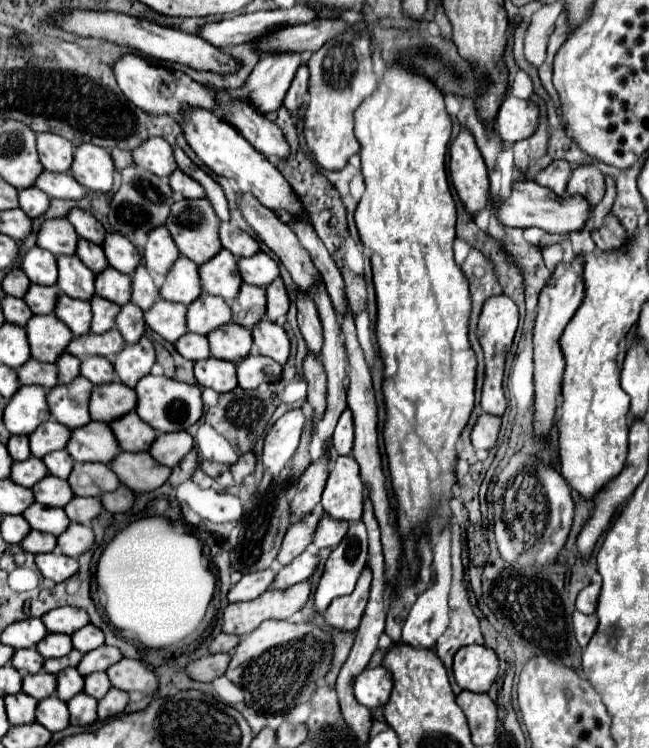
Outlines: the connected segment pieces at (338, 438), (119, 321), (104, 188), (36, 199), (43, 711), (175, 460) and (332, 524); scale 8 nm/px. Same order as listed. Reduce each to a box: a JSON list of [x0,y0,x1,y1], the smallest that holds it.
[[333,408,353,456],[115,302,145,344],[69,142,113,192],[19,186,49,218],[35,694,69,732],[149,432,193,466],[313,516,349,548]]

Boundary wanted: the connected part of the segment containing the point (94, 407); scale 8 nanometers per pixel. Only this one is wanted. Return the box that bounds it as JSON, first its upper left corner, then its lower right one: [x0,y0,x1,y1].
[89,380,137,422]

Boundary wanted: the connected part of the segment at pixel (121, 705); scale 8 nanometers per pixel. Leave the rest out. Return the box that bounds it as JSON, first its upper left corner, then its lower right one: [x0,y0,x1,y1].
[99,688,129,720]

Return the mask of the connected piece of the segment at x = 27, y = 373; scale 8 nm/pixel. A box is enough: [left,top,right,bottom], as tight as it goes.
[17,358,57,388]

